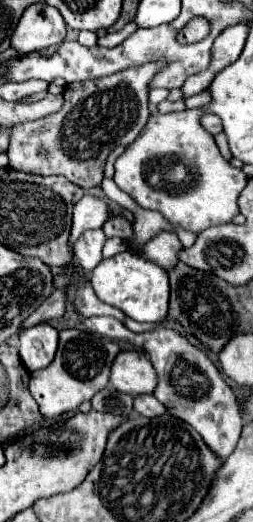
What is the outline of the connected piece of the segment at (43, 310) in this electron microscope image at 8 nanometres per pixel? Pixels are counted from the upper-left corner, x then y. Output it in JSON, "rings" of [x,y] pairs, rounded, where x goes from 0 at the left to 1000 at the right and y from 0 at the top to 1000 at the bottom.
{"rings":[[[217,554],[186,573],[178,580],[99,611],[91,619],[91,630],[99,626],[123,626],[138,619],[162,619],[162,615],[202,615],[202,611],[233,611],[257,603],[257,584],[265,584],[265,561],[249,554]]]}

